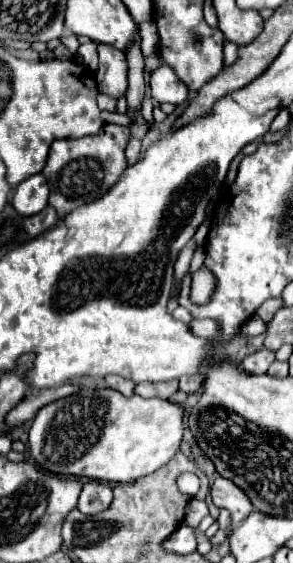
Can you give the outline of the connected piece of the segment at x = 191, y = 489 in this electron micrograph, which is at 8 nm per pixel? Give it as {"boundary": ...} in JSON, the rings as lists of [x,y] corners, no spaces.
{"boundary":[[[182,473],[178,477],[178,487],[186,495],[196,495],[198,489],[200,489],[200,479],[194,473]]]}

